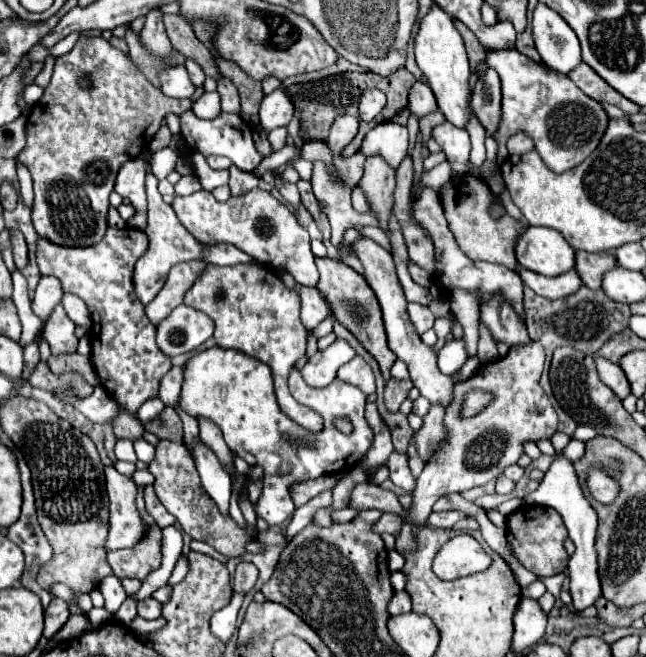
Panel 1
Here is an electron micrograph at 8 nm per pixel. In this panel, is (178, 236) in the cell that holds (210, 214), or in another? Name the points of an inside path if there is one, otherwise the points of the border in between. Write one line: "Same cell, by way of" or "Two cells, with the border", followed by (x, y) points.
Two cells, with the border (171, 204), (182, 226), (196, 240), (199, 240), (199, 243), (206, 243), (207, 245), (230, 243), (246, 252), (247, 255)

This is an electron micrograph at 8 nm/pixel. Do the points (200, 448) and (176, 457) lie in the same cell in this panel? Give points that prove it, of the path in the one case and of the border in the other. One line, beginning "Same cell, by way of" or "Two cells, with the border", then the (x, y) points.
Two cells, with the border (190, 450), (191, 457), (201, 478), (202, 488), (214, 500), (218, 510), (224, 516), (229, 516)

